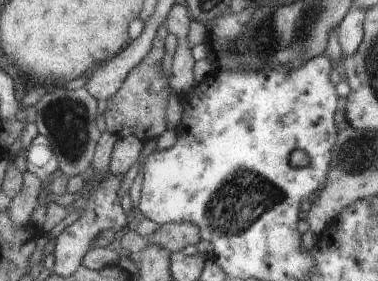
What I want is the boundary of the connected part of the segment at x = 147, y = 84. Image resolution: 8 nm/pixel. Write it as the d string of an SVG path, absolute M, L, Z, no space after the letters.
M162 23L154 37L151 49L128 73L118 92L106 101L104 111L106 131L117 138L134 135L145 144L156 140L167 130L167 106L171 88L168 76L163 73L162 62L165 57L165 40L168 34L165 23Z

